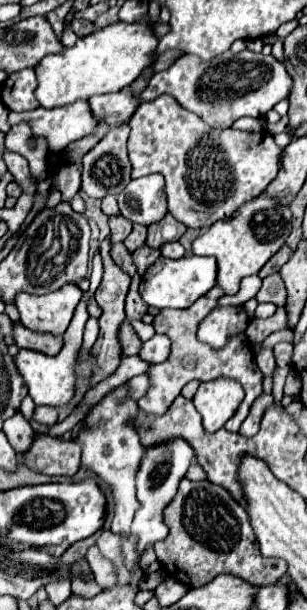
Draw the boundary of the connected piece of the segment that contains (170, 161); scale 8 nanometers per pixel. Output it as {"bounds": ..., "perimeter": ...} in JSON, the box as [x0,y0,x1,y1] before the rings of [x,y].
{"bounds":[127,96,283,228],"perimeter":[[[159,96],[153,102],[141,102],[137,112],[129,120],[129,126],[131,136],[127,142],[127,150],[133,166],[131,176],[141,178],[153,172],[163,174],[169,198],[169,214],[187,228],[203,228],[215,224],[217,220],[229,218],[241,204],[263,194],[279,172],[279,156],[283,150],[275,144],[273,136],[267,130],[261,132],[241,132],[233,128],[215,130],[209,124],[205,124],[199,116],[193,116],[185,108],[181,108],[175,100],[171,100],[171,96]]]}

